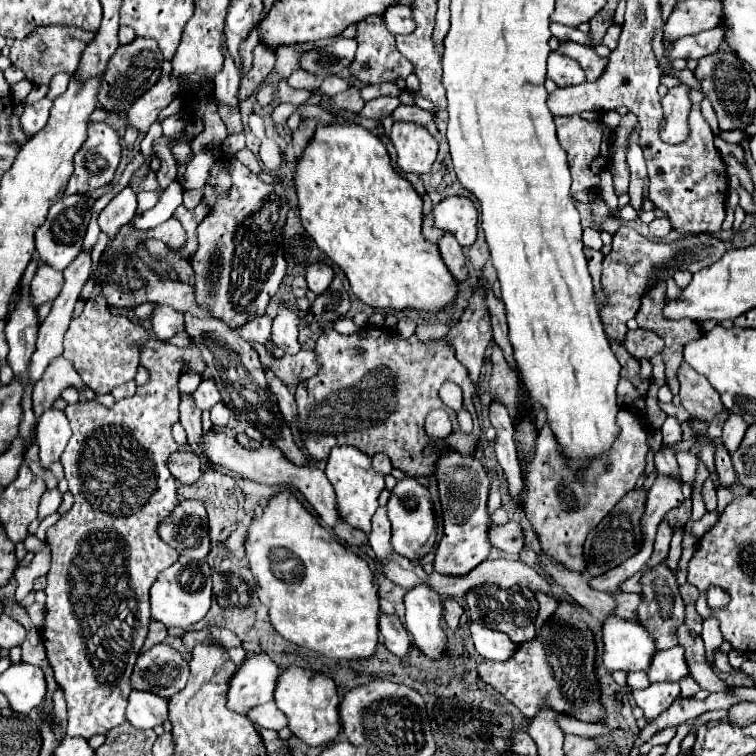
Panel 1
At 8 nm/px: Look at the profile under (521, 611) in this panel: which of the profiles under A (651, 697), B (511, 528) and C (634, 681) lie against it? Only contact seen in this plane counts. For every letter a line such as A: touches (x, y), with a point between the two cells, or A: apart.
A: apart
B: apart
C: apart

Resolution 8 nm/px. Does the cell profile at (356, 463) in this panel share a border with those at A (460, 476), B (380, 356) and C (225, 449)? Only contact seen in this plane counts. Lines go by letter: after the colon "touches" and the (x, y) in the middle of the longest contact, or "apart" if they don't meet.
A: apart
B: touches (349, 446)
C: touches (333, 492)

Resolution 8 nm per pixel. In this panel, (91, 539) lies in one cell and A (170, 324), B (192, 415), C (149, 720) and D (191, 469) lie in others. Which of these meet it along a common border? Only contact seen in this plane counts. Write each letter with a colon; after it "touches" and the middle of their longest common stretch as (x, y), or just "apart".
A: touches (161, 341)
B: touches (179, 409)
C: touches (127, 704)
D: touches (168, 466)

